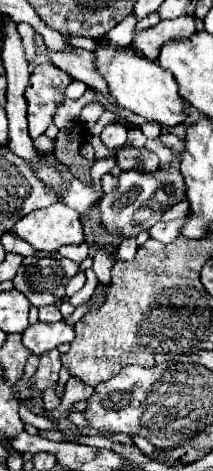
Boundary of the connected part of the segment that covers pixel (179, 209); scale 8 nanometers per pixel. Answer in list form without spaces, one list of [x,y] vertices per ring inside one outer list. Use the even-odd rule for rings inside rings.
[[[177,202],[175,206],[171,206],[169,210],[165,210],[165,214],[163,214],[163,220],[173,220],[173,218],[177,218],[177,216],[183,216],[185,212],[189,210],[189,202]]]

